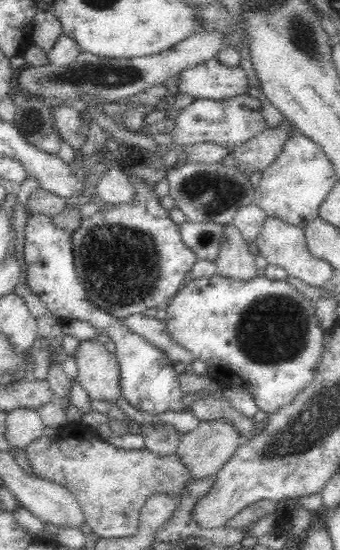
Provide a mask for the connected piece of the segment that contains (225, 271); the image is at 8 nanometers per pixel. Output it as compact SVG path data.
M232 223L225 228L225 238L215 260L215 274L244 282L256 278L256 263L247 242Z

